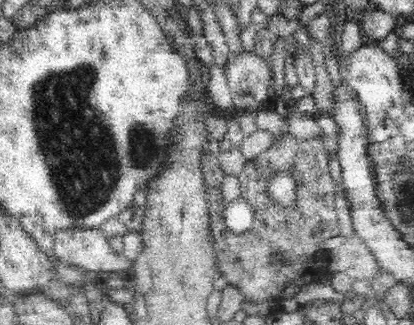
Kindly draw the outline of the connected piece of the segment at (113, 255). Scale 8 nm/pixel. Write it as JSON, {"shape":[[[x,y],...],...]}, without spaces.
{"shape":[[[61,228],[52,235],[53,251],[65,263],[87,272],[117,272],[125,274],[133,264],[109,246],[106,237],[97,230]]]}

